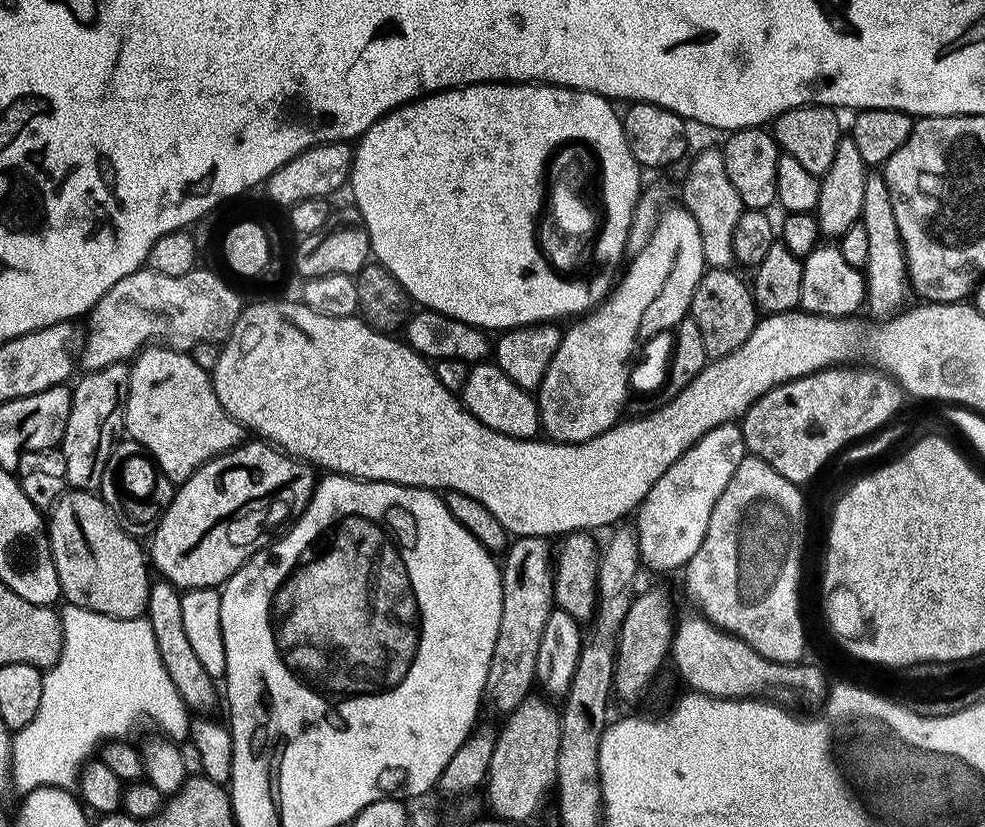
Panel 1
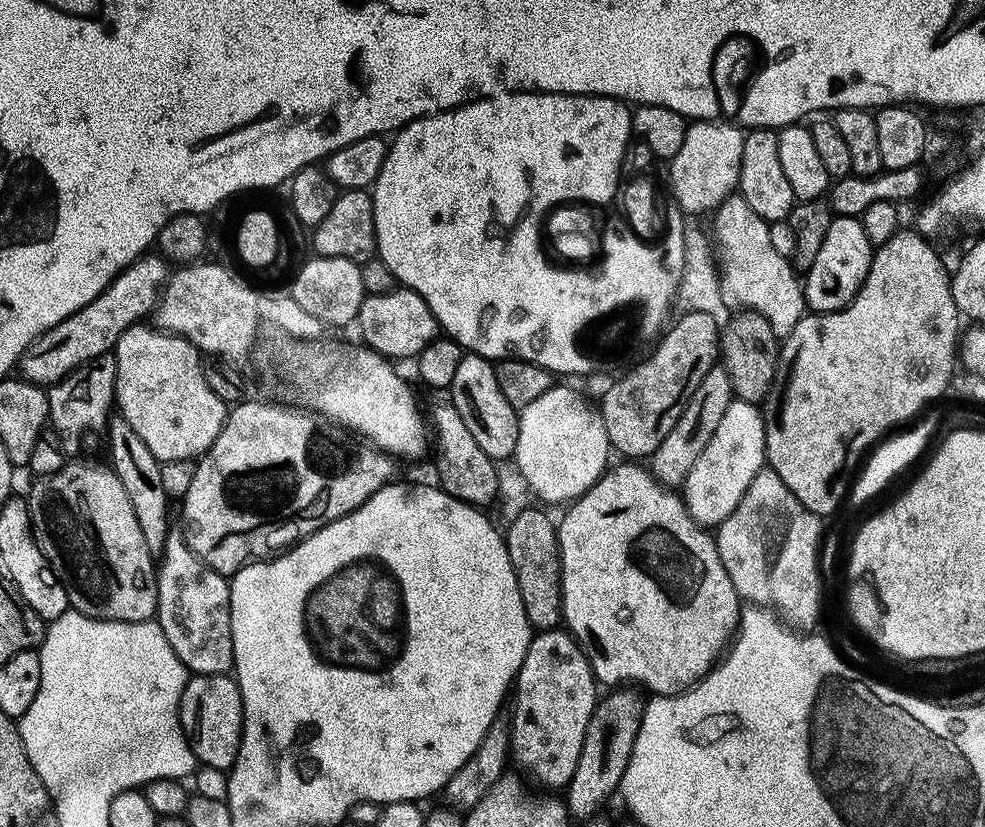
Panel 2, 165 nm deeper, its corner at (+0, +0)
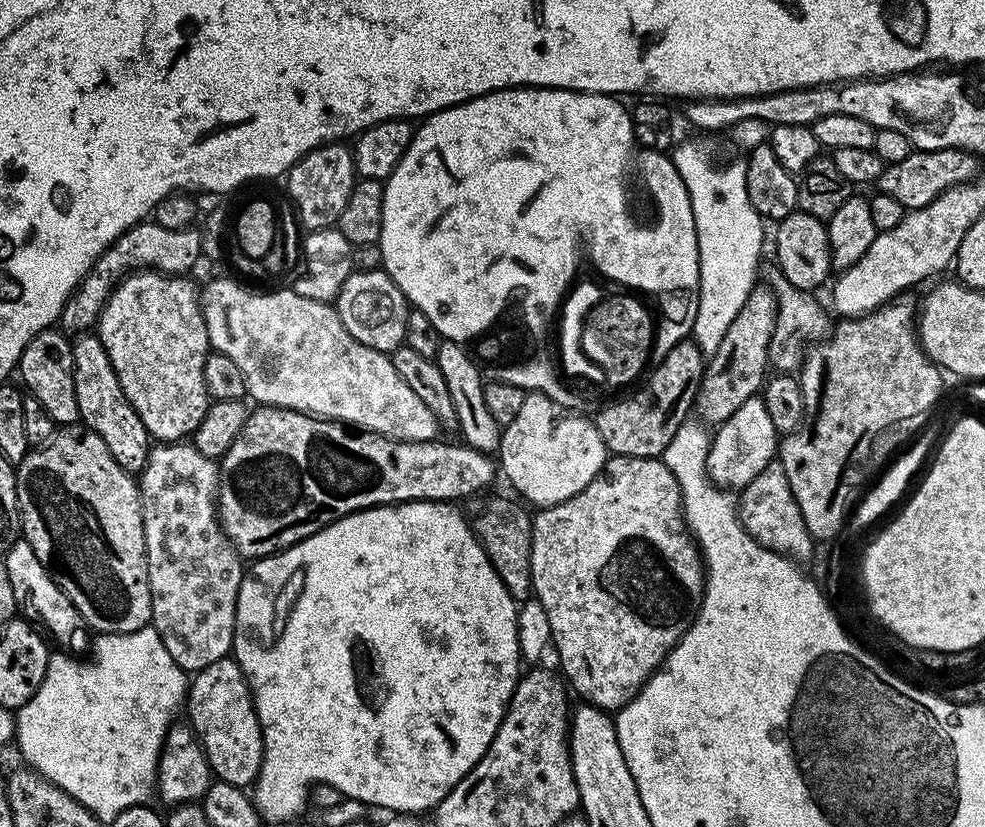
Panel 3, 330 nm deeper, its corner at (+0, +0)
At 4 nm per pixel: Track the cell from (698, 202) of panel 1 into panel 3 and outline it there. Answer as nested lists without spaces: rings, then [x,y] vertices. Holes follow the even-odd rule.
[[[775,266],[769,268],[766,283],[776,296],[776,325],[768,347],[768,363],[777,373],[796,374],[804,366],[804,354],[809,345],[829,335],[829,313],[826,308],[824,313],[823,306],[815,300],[812,292],[798,290],[798,286],[790,286],[790,282],[786,282],[779,268]]]

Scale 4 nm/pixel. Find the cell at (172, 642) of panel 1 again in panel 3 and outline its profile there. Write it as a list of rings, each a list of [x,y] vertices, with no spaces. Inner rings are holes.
[[[80,334],[71,341],[72,369],[74,370],[74,394],[78,394],[79,423],[85,428],[94,430],[106,447],[114,462],[122,466],[122,470],[139,474],[146,466],[146,458],[150,447],[150,437],[146,426],[142,426],[142,418],[138,418],[138,410],[130,406],[130,398],[126,398],[122,390],[122,382],[118,382],[118,374],[114,374],[114,366],[110,366],[110,354],[106,354],[106,346],[102,346],[99,335]]]

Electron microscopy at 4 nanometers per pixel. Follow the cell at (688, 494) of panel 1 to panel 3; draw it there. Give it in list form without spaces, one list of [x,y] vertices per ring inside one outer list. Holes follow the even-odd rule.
[[[757,394],[746,398],[746,402],[742,402],[742,406],[738,406],[738,410],[734,410],[734,414],[730,414],[730,418],[726,418],[726,422],[715,429],[708,446],[708,477],[717,488],[742,490],[754,482],[754,478],[758,478],[758,474],[762,474],[762,470],[766,470],[766,466],[773,463],[777,456],[778,433],[766,410],[763,395]]]

